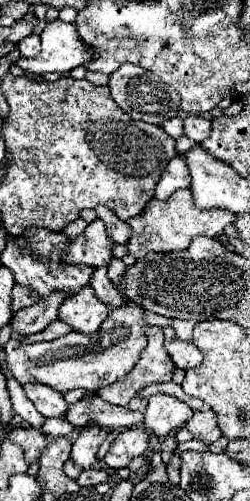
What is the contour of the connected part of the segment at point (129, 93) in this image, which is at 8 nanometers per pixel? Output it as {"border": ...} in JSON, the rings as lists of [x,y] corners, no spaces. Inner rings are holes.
{"border":[[[123,63],[115,73],[109,75],[107,87],[109,87],[111,97],[117,103],[117,107],[123,109],[133,119],[141,119],[145,123],[161,125],[165,119],[177,117],[181,113],[177,91],[173,91],[173,87],[169,87],[157,75],[153,75],[151,71],[147,71],[147,69],[139,67],[139,65]]]}

